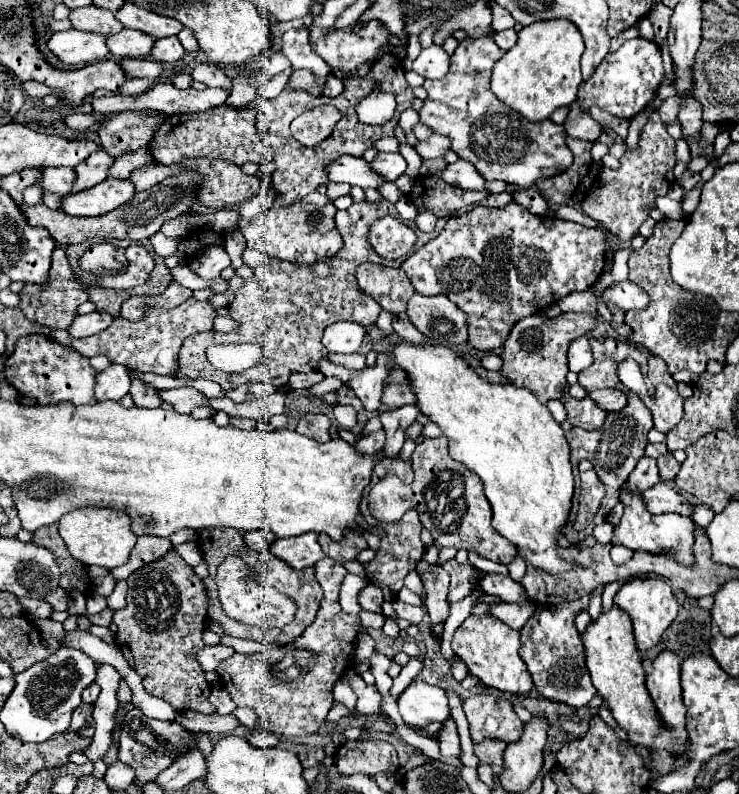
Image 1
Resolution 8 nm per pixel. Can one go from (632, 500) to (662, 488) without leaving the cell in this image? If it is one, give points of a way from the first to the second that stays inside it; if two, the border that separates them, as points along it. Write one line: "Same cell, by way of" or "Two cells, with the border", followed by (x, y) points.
Two cells, with the border (643, 492), (644, 503), (646, 504), (648, 511), (650, 511), (652, 515), (677, 513), (680, 515), (685, 515), (686, 517), (691, 517)

